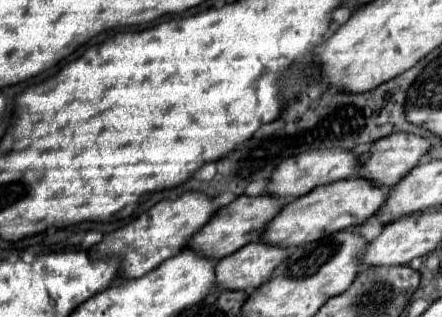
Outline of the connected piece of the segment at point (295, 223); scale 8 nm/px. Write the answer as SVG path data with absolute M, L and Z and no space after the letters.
M354 177L354 179L342 179L334 181L330 185L322 185L312 189L308 195L302 195L288 203L284 211L280 211L268 229L262 235L264 243L280 245L280 247L298 247L302 243L312 243L324 235L332 235L338 231L344 231L348 227L362 225L370 217L374 217L380 207L386 203L390 195L390 187L378 187L366 177Z

